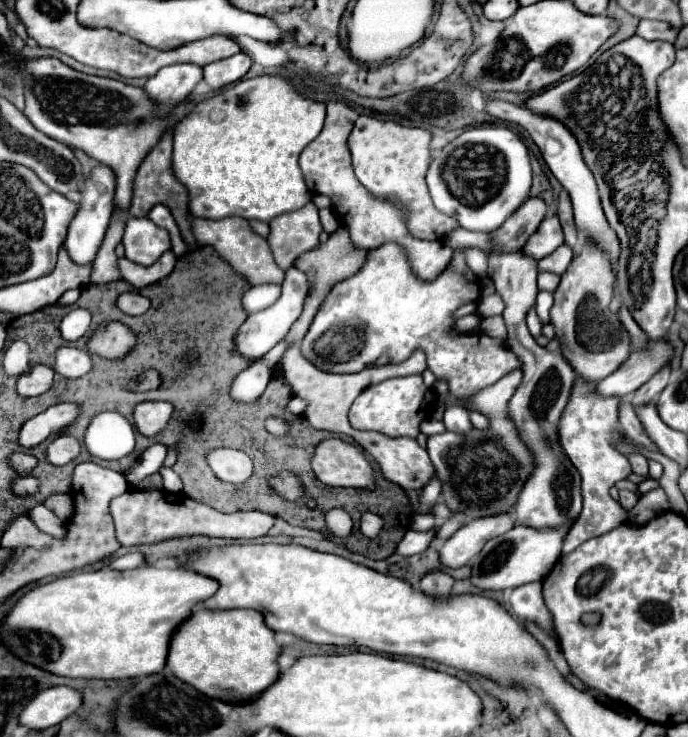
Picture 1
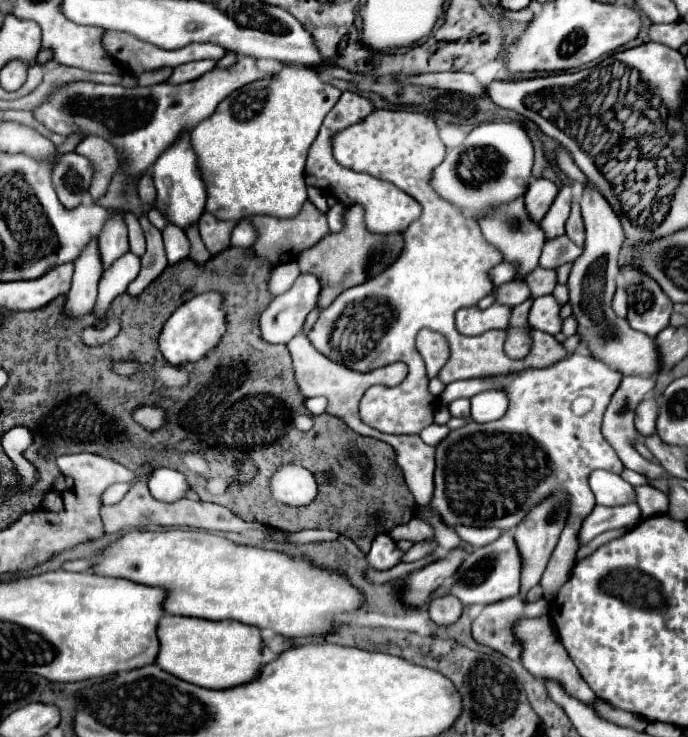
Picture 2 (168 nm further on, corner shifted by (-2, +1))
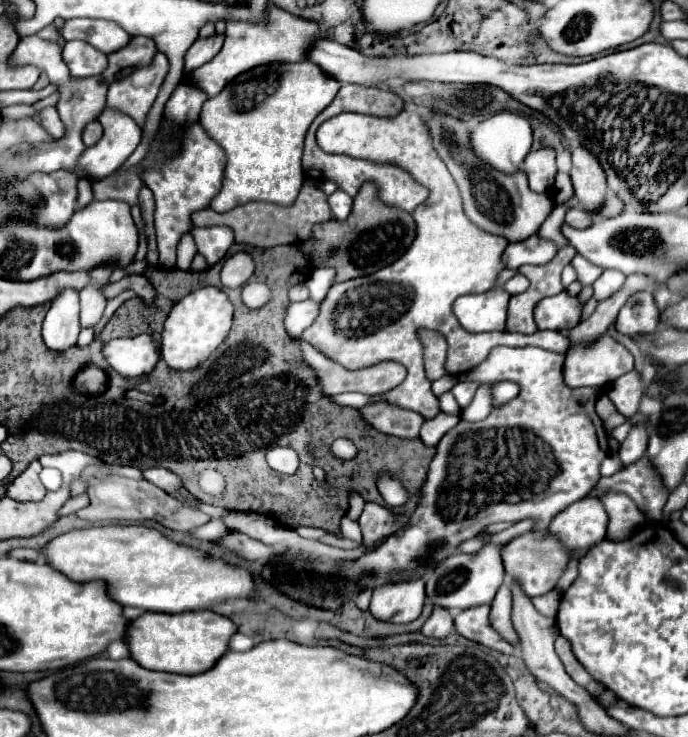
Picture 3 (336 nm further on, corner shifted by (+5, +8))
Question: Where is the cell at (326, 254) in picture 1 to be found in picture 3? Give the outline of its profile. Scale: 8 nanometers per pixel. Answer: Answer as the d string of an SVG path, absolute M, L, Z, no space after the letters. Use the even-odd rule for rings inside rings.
M365 183L359 193L353 199L353 209L351 215L345 221L325 221L313 227L311 237L307 239L307 243L299 245L301 253L305 255L305 259L313 265L313 267L333 267L337 271L335 275L335 283L343 283L355 277L363 277L363 275L371 275L375 271L379 271L381 267L391 265L393 261L397 261L409 247L409 243L415 239L415 221L411 217L411 213L399 211L395 207L387 207L377 199L377 189L373 183Z

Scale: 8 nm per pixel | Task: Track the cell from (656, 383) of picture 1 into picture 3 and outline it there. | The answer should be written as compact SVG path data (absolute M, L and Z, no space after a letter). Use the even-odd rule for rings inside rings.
M641 423L641 427L633 427L631 425L631 431L627 435L627 439L621 443L621 449L619 449L619 457L623 461L623 465L629 465L637 459L641 459L645 455L645 447L647 447L647 423Z

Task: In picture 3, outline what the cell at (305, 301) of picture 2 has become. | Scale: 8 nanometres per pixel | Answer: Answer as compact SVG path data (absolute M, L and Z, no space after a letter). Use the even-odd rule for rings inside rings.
M311 299L289 303L285 307L285 317L283 317L285 331L291 337L299 337L303 329L313 323L313 319L317 317L317 311L319 311L319 303L313 303Z

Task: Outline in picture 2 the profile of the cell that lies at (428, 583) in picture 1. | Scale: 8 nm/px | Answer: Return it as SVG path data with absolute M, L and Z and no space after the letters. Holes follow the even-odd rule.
M452 596L434 598L430 602L430 620L438 626L450 626L460 618L462 608L464 606L460 602L456 602L456 598L452 598Z

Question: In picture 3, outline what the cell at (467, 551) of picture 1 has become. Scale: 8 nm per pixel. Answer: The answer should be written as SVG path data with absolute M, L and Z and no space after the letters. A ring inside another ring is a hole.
M409 579L409 583L385 583L371 597L369 611L383 621L409 623L421 615L425 603L425 579Z

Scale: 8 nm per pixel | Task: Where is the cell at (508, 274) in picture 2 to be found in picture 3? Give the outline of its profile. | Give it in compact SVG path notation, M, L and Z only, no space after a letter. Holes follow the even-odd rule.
M533 235L525 241L509 243L501 255L501 261L505 269L517 271L521 265L543 265L551 261L555 253L557 253L557 245L553 241L545 241Z

